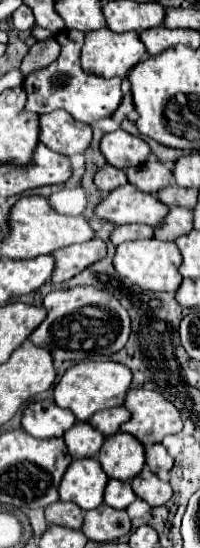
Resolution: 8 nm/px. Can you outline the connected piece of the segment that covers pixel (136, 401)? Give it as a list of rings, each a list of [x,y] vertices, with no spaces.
[[[131,389],[127,393],[125,407],[129,409],[131,419],[121,425],[121,431],[135,435],[145,447],[161,443],[165,435],[179,433],[183,429],[177,407],[159,391]]]

